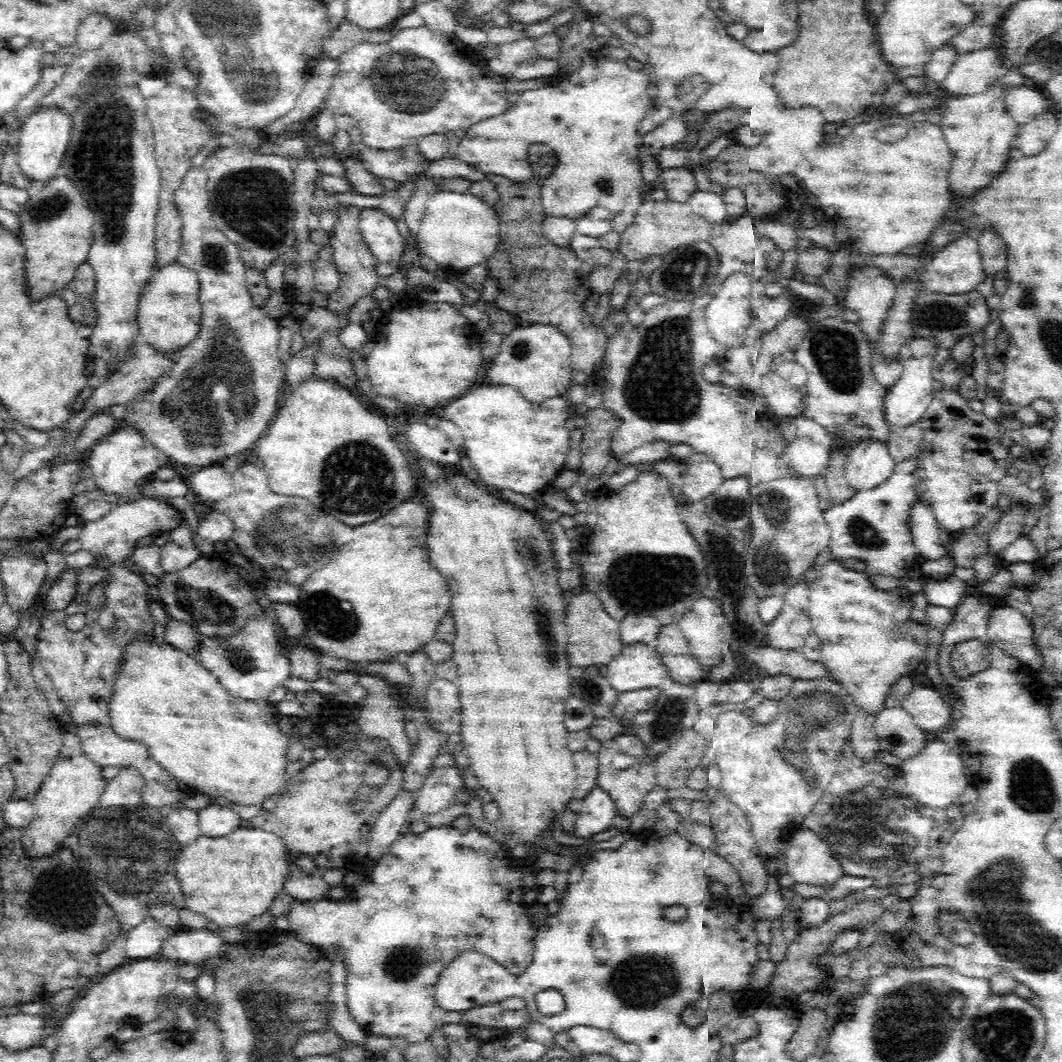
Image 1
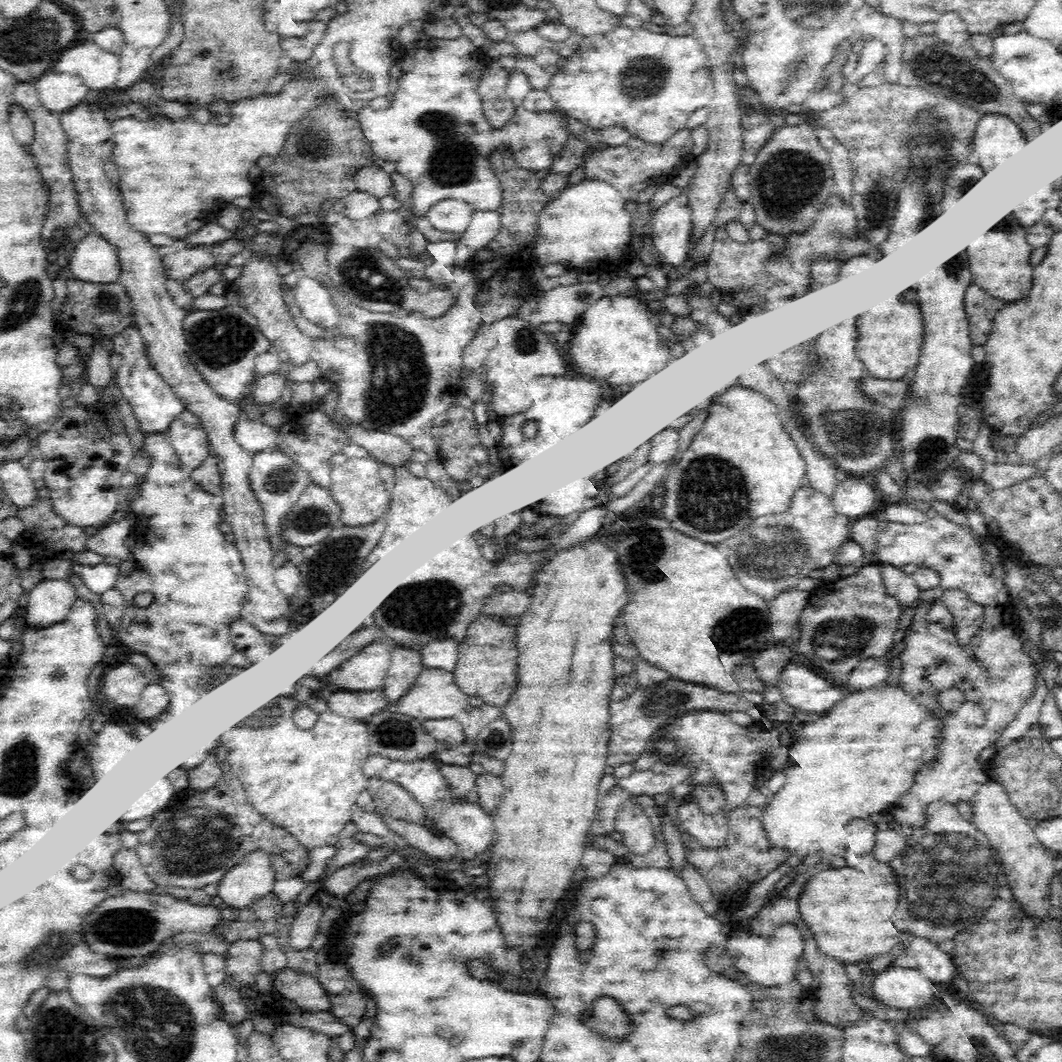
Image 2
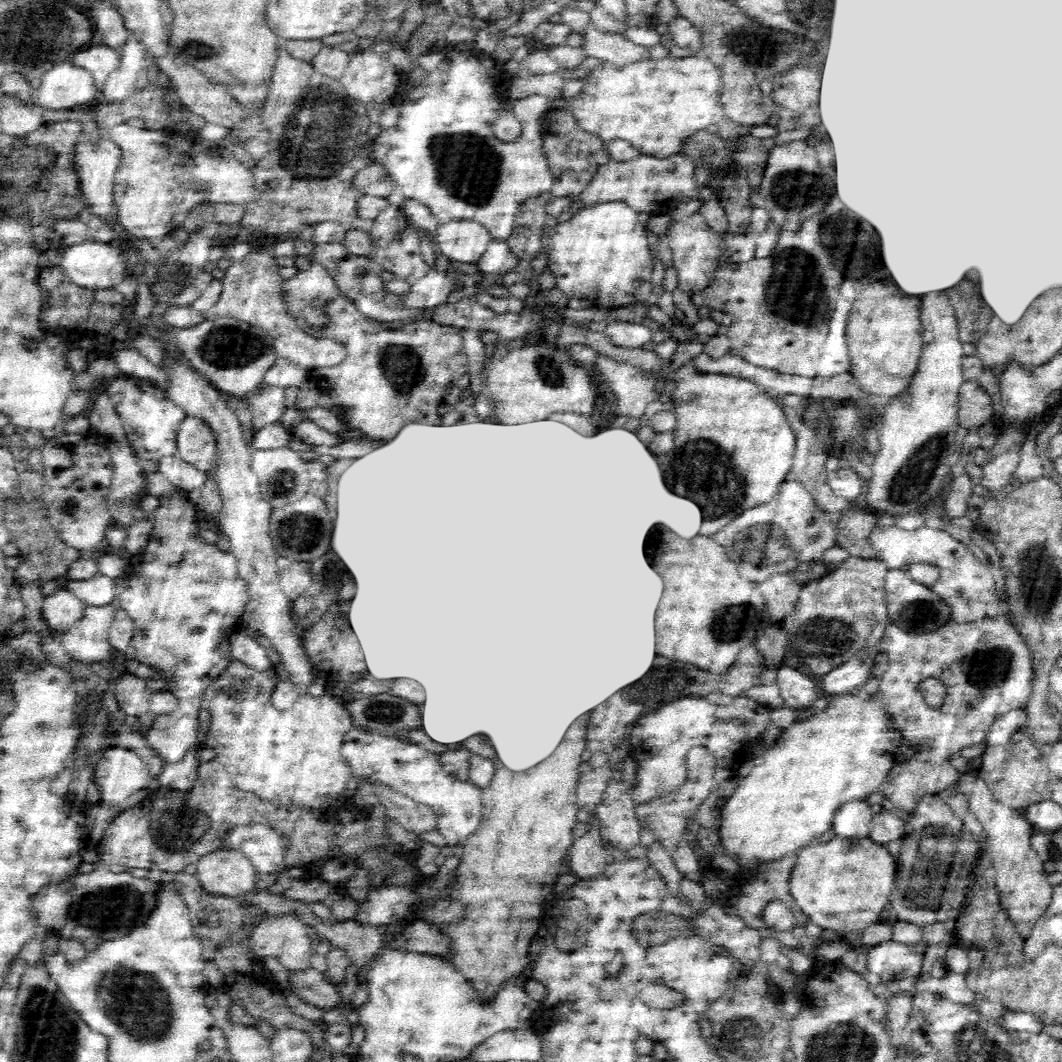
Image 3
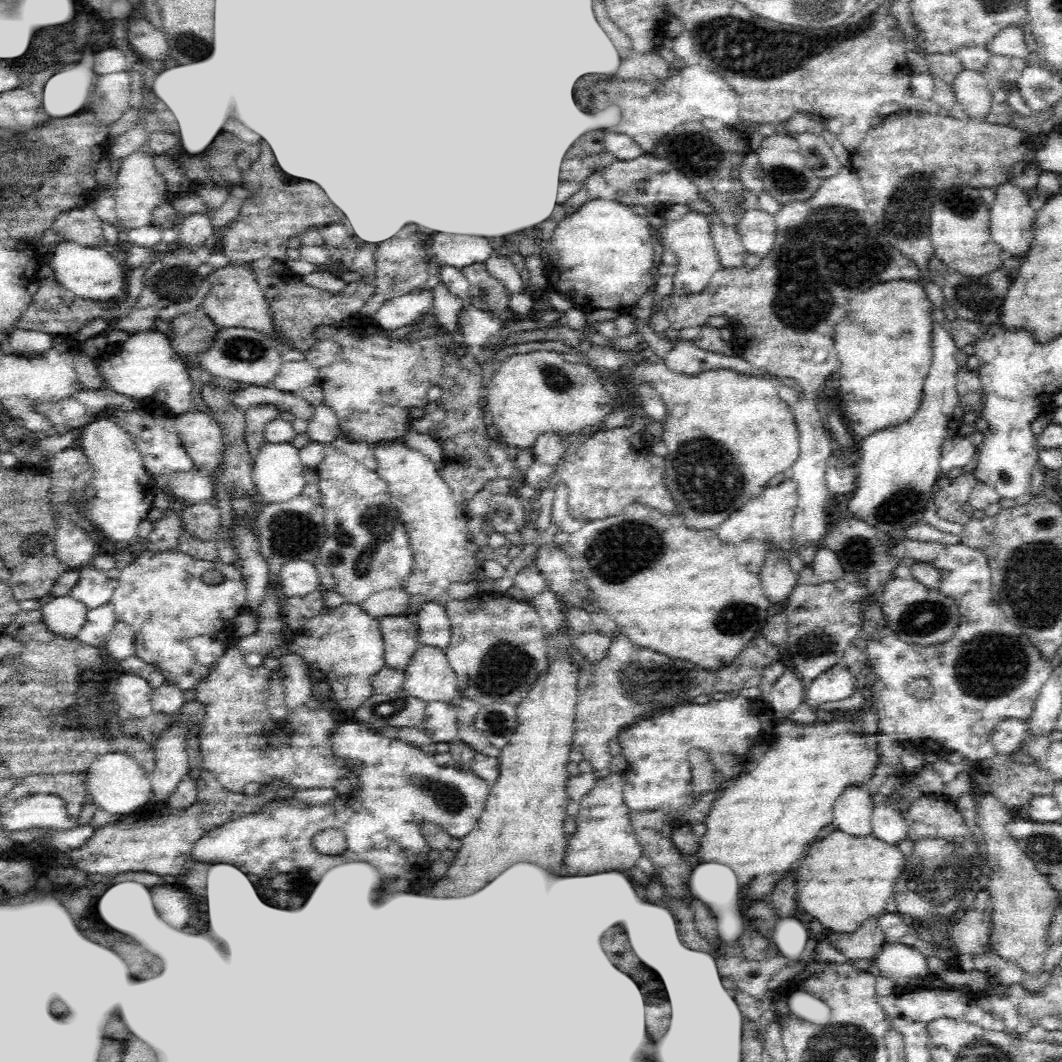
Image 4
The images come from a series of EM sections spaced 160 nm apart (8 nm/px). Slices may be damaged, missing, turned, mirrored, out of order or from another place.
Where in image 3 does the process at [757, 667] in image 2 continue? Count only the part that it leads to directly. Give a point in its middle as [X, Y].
[771, 646]

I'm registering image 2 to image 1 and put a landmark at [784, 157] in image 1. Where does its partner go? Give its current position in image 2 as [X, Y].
[274, 143]

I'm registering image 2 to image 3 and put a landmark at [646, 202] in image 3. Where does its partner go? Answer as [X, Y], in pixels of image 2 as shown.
[633, 182]

